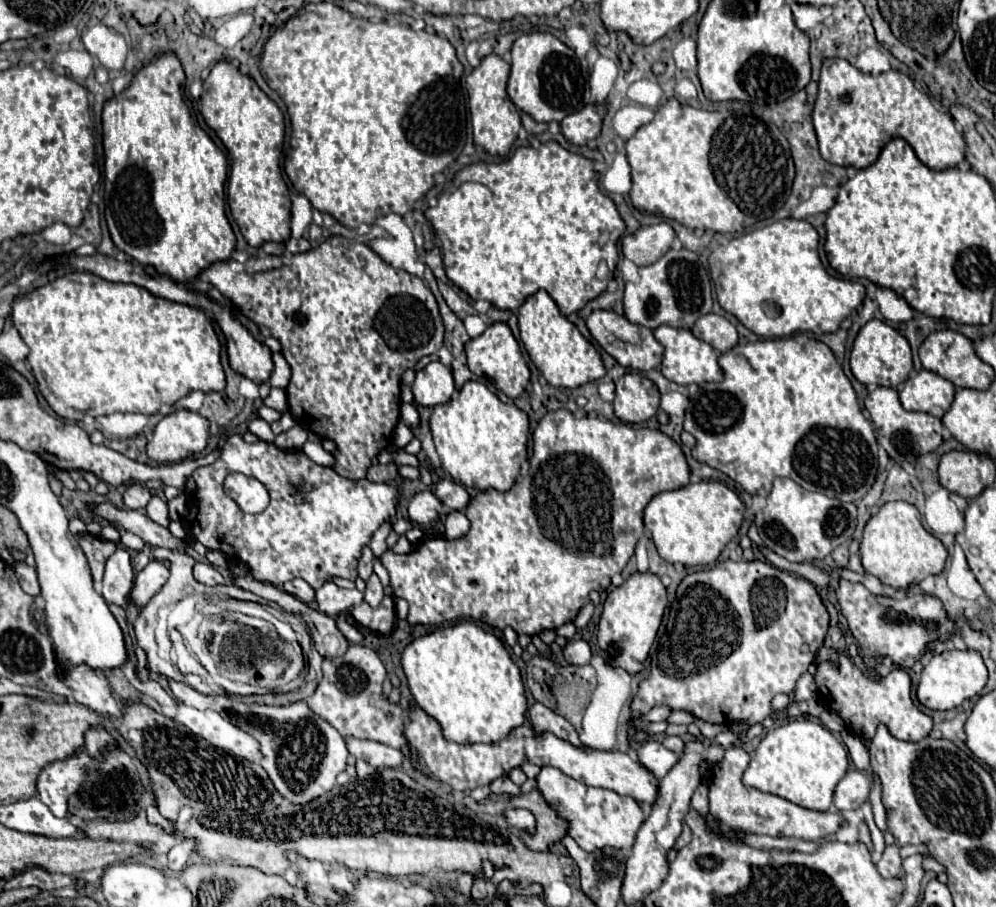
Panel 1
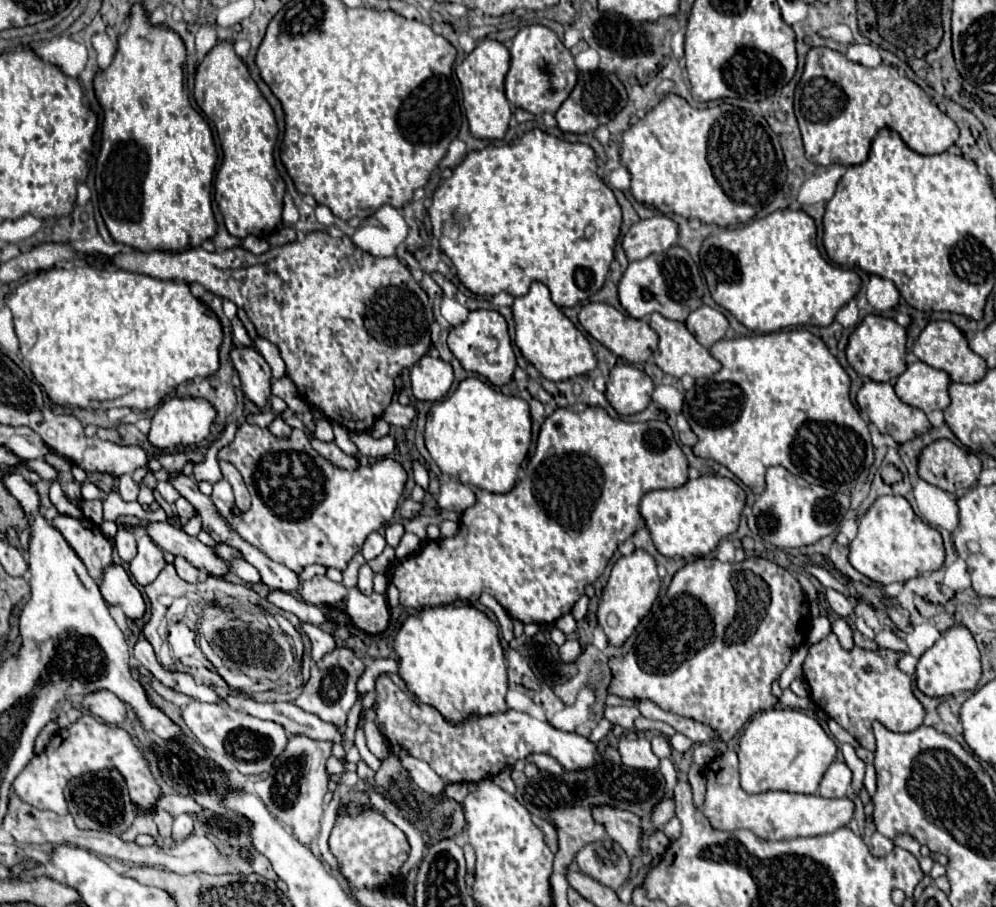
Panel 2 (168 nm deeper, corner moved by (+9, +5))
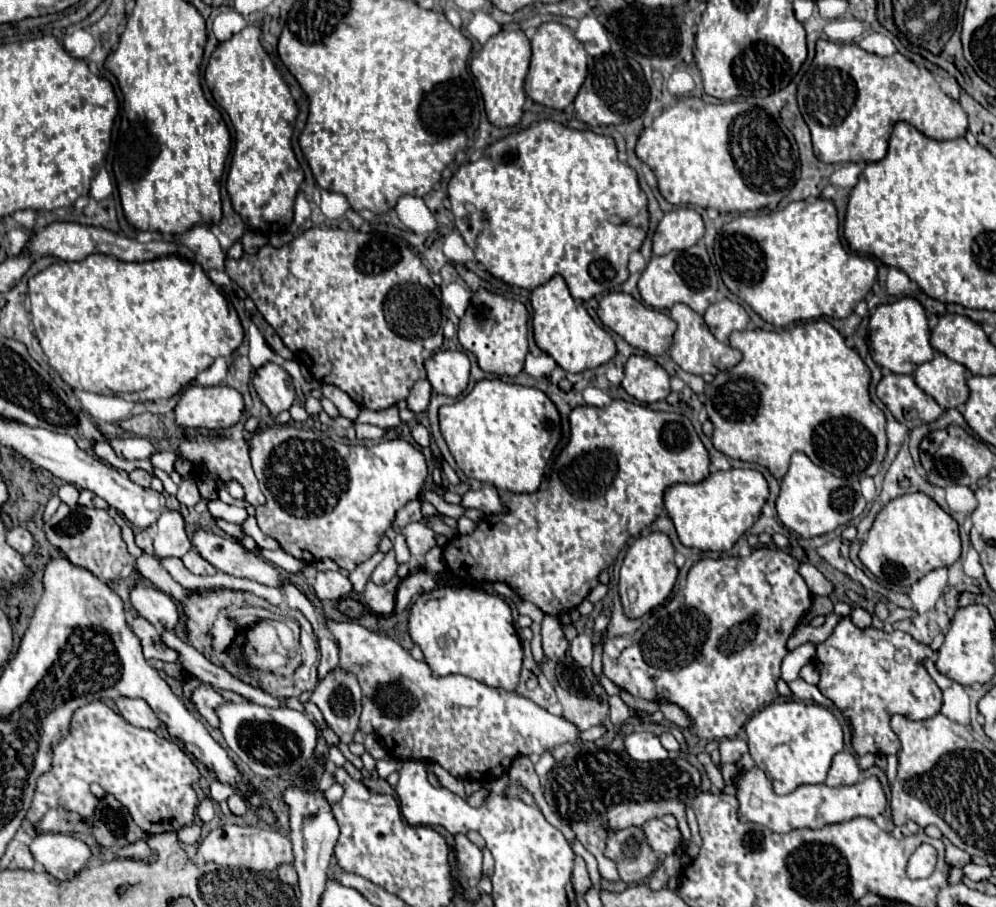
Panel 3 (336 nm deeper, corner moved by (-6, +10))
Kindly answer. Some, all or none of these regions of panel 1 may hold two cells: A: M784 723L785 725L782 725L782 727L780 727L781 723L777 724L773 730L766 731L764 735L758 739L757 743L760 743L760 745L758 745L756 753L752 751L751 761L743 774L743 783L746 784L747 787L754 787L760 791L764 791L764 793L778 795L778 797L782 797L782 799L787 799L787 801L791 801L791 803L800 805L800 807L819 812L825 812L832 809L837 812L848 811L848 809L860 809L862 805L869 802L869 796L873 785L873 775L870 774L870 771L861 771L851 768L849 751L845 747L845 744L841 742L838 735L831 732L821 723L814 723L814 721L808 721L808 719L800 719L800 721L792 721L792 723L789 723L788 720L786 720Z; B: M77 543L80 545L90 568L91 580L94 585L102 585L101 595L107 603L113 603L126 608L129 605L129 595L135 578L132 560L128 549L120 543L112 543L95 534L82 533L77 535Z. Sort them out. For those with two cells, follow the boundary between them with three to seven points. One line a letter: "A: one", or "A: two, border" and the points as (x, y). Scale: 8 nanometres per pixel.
A: two, border (851, 768), (835, 787), (832, 801), (833, 808)
B: two, border (117, 544), (116, 548), (106, 558), (102, 574), (102, 584)

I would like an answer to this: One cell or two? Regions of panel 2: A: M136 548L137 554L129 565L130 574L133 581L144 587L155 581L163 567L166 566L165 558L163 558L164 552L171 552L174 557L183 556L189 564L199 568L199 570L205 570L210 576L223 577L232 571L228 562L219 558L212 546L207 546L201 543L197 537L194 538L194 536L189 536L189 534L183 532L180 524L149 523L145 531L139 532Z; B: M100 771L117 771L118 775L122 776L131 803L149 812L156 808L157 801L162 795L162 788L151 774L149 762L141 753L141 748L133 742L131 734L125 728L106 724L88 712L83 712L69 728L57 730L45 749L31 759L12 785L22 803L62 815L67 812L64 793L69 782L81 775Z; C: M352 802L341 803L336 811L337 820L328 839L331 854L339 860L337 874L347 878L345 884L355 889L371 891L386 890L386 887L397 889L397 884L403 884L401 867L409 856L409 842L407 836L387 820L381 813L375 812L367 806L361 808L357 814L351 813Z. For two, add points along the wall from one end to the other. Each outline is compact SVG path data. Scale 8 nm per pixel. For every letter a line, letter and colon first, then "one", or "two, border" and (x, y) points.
A: two, border (144, 532), (154, 541), (164, 551)
B: one
C: one

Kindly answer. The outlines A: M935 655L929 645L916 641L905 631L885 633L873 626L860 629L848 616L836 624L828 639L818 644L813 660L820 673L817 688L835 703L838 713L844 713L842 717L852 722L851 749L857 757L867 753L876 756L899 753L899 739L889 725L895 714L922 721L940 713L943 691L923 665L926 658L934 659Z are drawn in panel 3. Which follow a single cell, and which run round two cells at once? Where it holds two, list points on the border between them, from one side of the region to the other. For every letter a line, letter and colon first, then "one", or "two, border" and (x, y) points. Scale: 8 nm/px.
A: one

